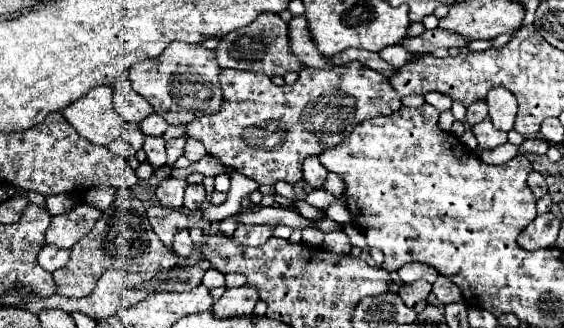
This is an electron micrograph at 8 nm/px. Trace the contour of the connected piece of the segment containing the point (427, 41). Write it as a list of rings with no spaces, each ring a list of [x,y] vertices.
[[[434,28],[434,30],[426,30],[426,32],[420,34],[420,36],[404,38],[400,44],[402,44],[408,52],[418,54],[418,56],[424,56],[424,54],[432,54],[436,48],[450,48],[450,46],[462,48],[462,46],[468,46],[468,40],[462,40],[462,36],[458,36],[458,34],[454,34],[454,32]]]

